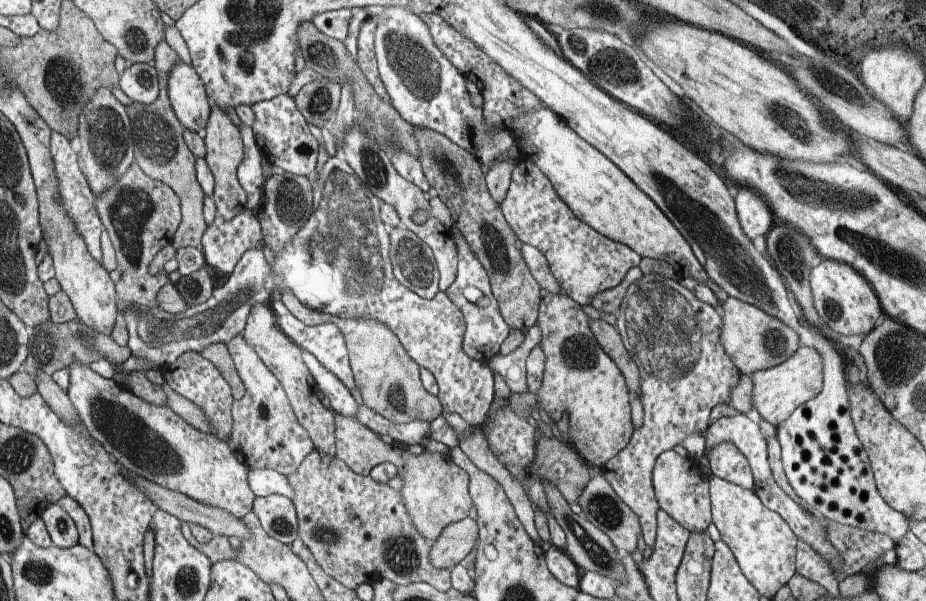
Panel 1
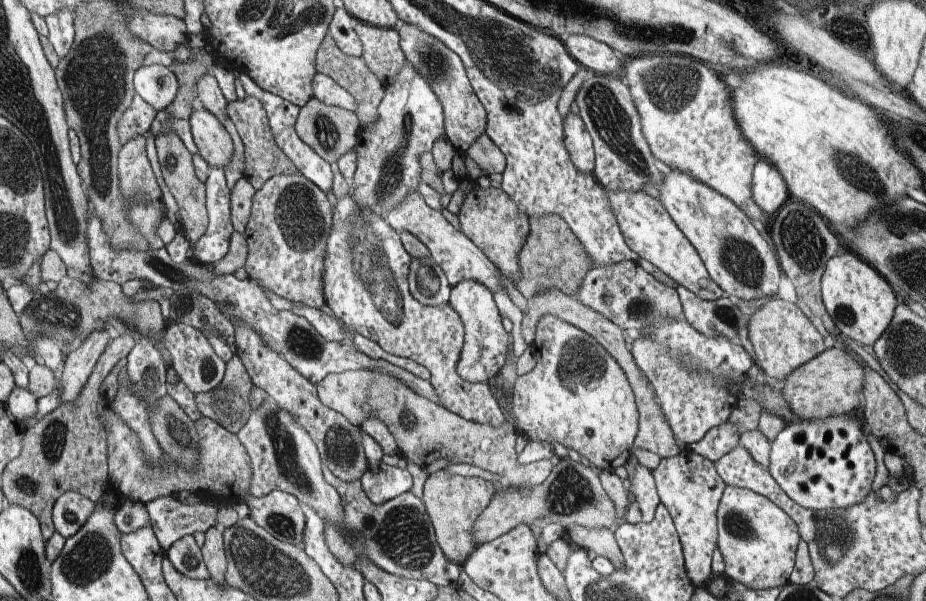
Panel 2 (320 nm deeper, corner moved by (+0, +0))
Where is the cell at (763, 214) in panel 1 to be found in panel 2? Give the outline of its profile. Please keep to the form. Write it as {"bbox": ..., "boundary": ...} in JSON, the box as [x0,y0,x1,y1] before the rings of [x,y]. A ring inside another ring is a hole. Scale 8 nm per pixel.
{"bbox":[751,158,790,216],"boundary":[[[758,158],[751,184],[755,203],[769,216],[790,199],[789,190],[779,170],[766,159]]]}

